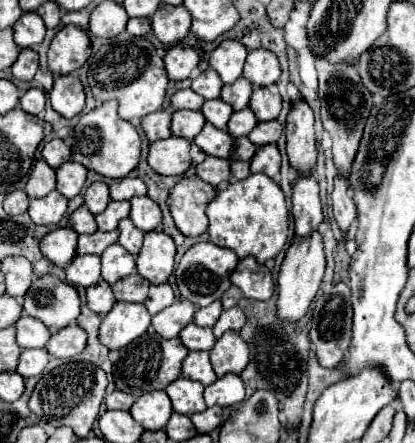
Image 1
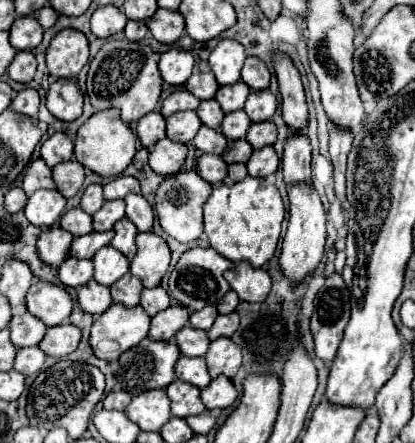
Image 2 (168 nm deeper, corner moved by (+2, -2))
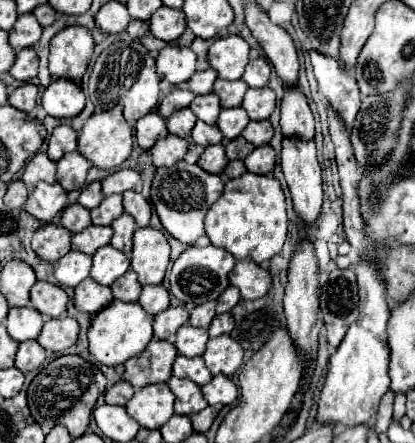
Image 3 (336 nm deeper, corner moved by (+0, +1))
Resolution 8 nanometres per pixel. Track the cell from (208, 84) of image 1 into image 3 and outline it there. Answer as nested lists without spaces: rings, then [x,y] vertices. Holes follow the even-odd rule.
[[[206,68],[206,70],[196,70],[190,80],[188,80],[188,88],[194,92],[194,94],[210,94],[212,92],[212,86],[216,82],[216,72],[212,68]]]

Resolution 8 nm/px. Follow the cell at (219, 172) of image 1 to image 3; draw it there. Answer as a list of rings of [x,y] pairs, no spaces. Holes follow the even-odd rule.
[[[216,144],[216,146],[208,146],[204,150],[204,154],[198,160],[198,166],[208,172],[208,174],[222,174],[224,168],[228,164],[228,158],[224,154],[224,146]]]

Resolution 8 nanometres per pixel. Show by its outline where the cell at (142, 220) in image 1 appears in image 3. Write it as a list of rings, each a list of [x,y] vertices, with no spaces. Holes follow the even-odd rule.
[[[130,190],[124,194],[124,212],[134,216],[136,224],[140,228],[148,226],[148,222],[150,222],[150,204],[146,202],[146,198],[140,192]]]

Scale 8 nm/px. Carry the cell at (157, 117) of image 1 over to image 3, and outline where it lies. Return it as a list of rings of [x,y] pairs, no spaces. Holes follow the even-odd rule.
[[[150,112],[136,122],[136,142],[140,144],[142,150],[152,148],[156,140],[164,138],[166,134],[168,134],[166,120],[156,112]]]

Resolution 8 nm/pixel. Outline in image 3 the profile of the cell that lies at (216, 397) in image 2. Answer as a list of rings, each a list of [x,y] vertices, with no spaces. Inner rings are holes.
[[[218,374],[214,376],[206,386],[202,386],[204,398],[210,406],[224,406],[224,404],[234,404],[238,400],[238,388],[236,384],[224,376]]]

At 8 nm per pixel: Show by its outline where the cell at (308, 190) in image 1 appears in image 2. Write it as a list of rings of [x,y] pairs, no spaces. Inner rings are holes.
[[[304,131],[290,133],[284,143],[284,155],[282,155],[284,181],[288,185],[310,181],[310,159],[312,159],[312,147],[308,135]]]

